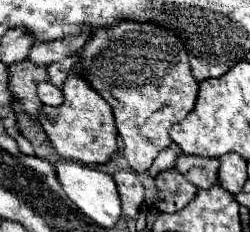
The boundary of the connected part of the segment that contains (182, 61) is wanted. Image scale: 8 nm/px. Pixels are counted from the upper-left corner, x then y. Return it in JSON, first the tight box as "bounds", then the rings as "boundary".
{"bounds":[48,20,198,172],"boundary":[[[120,20],[118,24],[102,26],[96,28],[92,38],[86,42],[86,46],[72,56],[72,62],[52,62],[48,66],[50,82],[58,88],[64,86],[64,80],[70,74],[70,68],[80,62],[80,70],[86,78],[86,82],[112,106],[114,118],[116,118],[116,128],[118,134],[122,136],[124,142],[124,156],[128,164],[132,166],[134,172],[146,172],[154,158],[166,150],[172,140],[170,140],[170,126],[182,118],[188,116],[188,112],[194,108],[196,94],[198,94],[198,82],[194,80],[190,72],[190,60],[188,52],[182,46],[182,42],[168,32],[166,28],[154,24],[154,22],[130,22],[130,20]]]}

